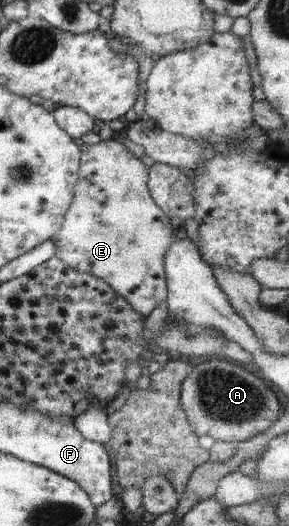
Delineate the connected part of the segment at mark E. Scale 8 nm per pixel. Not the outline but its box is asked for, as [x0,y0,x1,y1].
[51,139,176,318]

